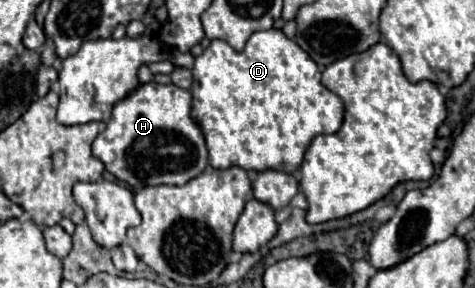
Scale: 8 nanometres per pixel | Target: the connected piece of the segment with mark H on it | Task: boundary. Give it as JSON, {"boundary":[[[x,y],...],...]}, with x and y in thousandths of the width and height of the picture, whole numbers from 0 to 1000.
{"boundary":[[[303,288],[240,365],[223,448],[198,483],[194,531],[223,587],[282,656],[307,642],[387,642],[438,573],[421,427],[404,406],[404,330],[362,288]]]}

